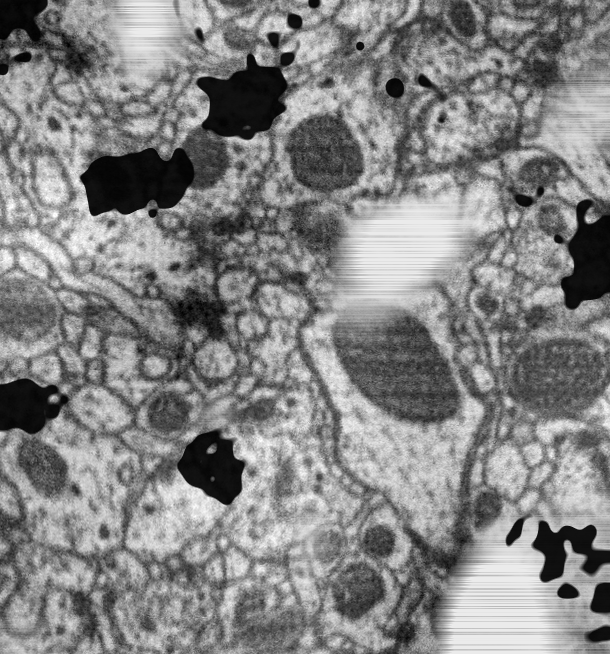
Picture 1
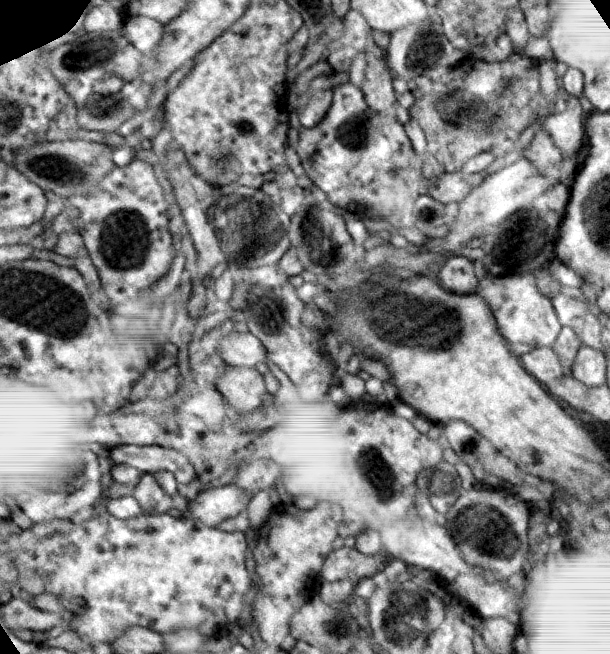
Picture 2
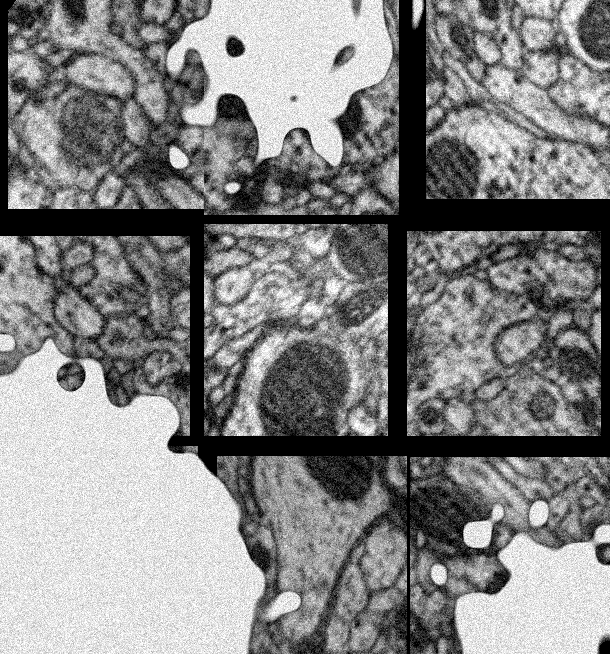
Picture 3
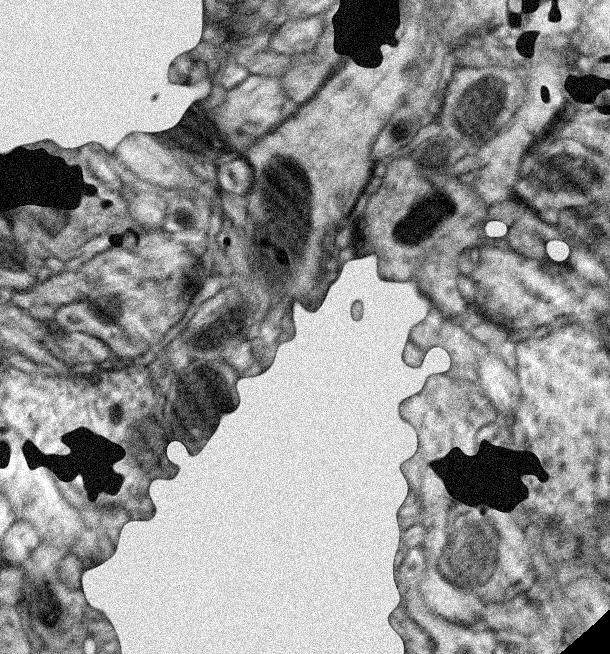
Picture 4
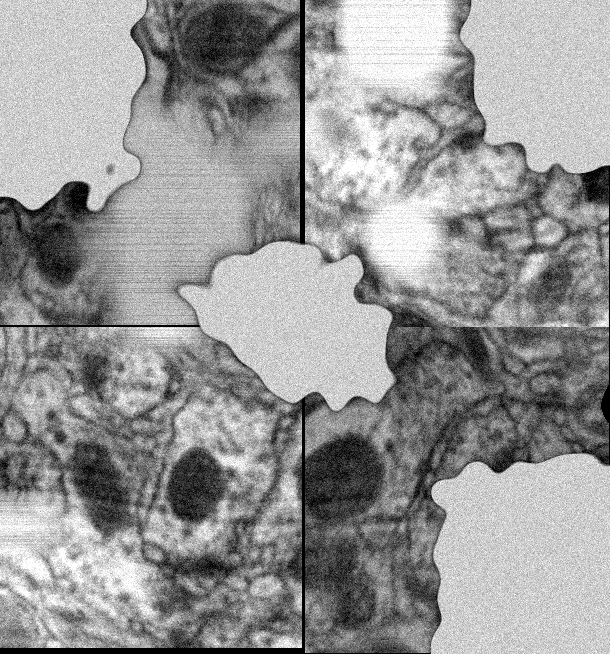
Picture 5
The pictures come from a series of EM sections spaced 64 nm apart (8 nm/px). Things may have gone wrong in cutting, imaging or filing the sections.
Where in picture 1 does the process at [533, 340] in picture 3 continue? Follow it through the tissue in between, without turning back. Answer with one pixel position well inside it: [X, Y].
[483, 215]

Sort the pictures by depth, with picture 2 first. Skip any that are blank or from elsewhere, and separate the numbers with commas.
2, 4, 3, 5, 1

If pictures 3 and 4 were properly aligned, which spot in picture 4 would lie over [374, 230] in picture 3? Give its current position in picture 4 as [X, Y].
[194, 415]

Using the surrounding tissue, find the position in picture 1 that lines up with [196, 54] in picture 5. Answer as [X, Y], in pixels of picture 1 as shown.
[524, 394]

